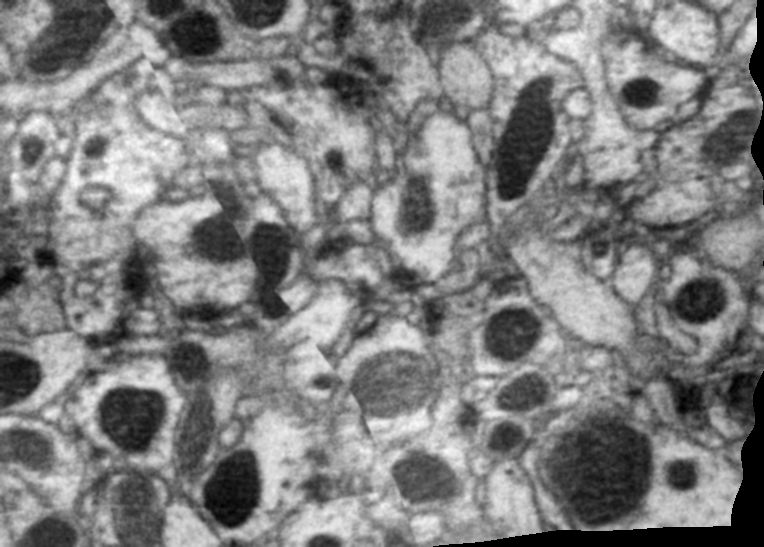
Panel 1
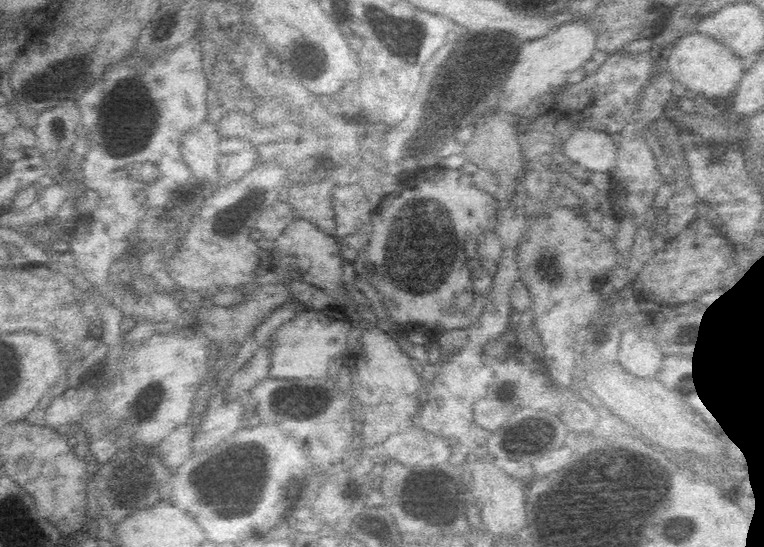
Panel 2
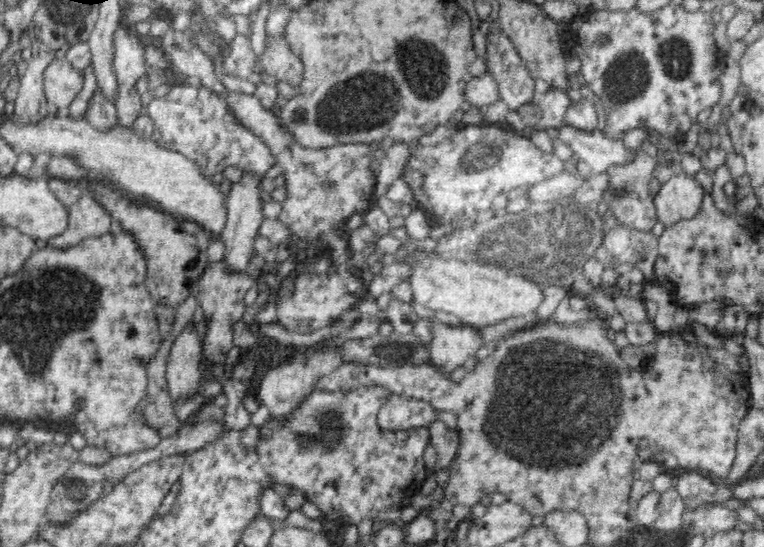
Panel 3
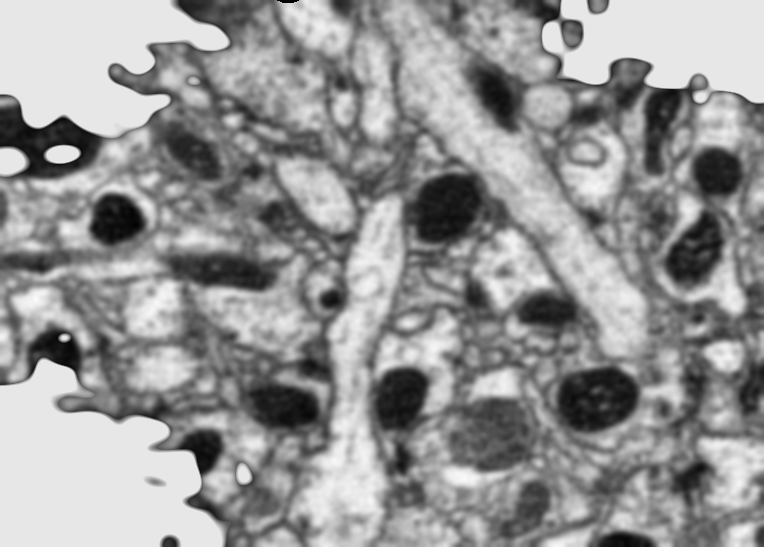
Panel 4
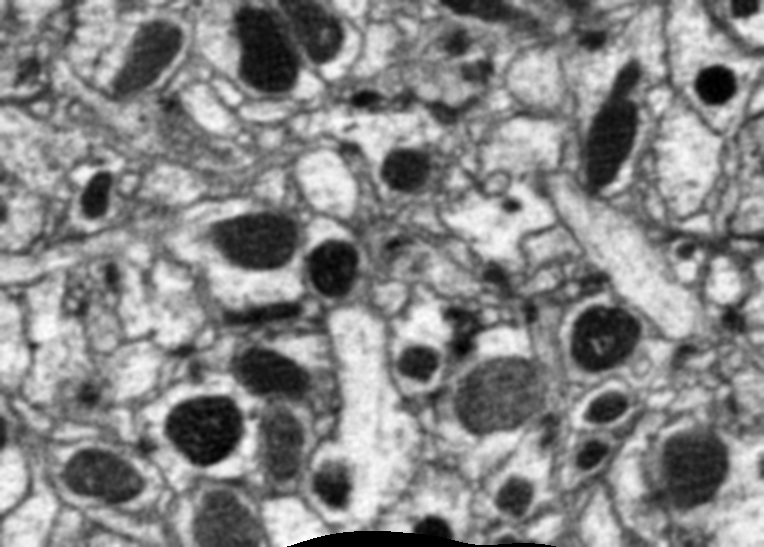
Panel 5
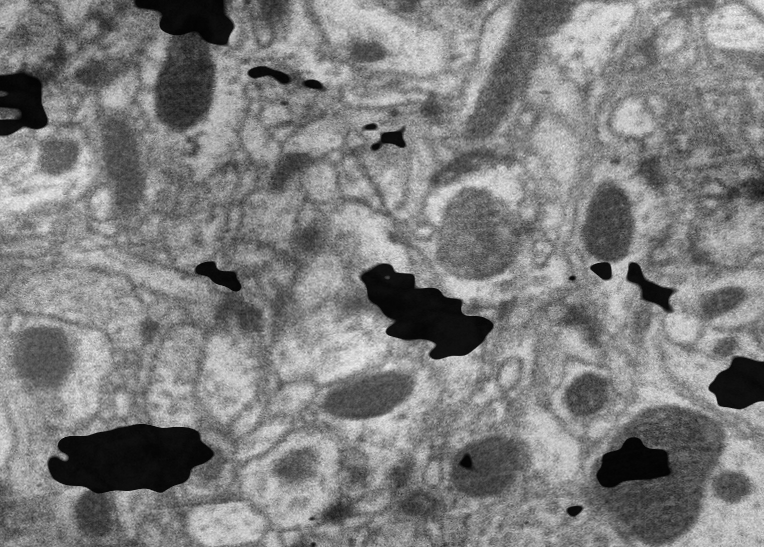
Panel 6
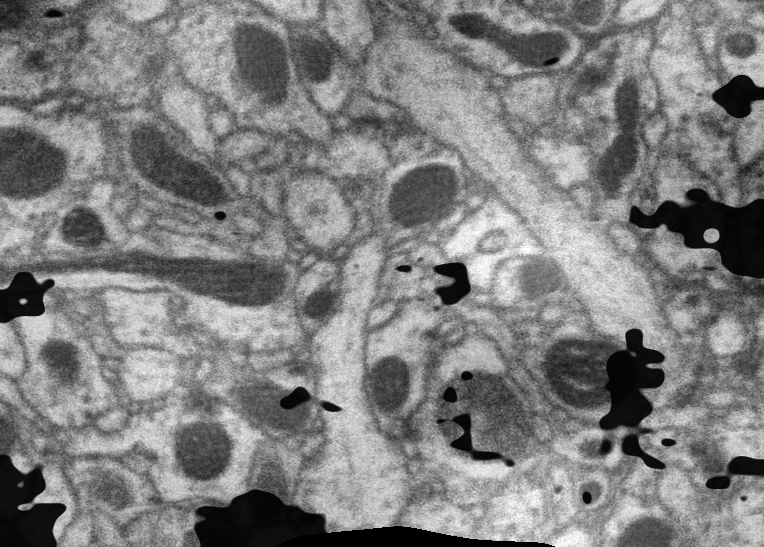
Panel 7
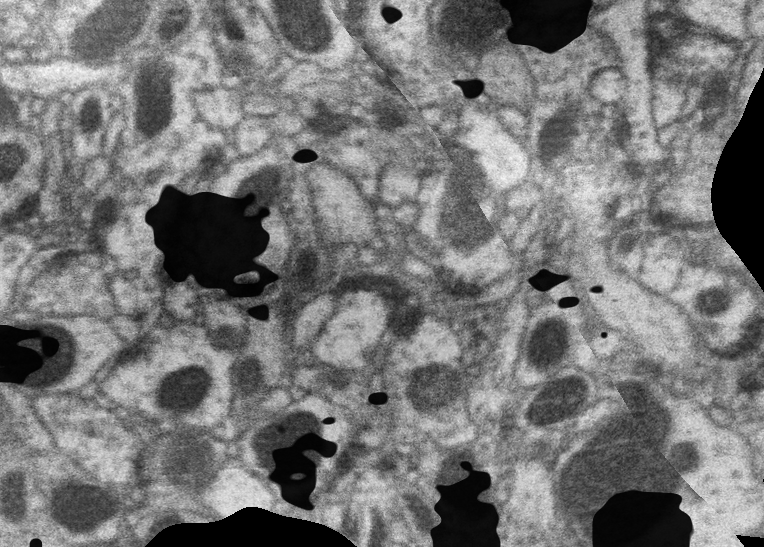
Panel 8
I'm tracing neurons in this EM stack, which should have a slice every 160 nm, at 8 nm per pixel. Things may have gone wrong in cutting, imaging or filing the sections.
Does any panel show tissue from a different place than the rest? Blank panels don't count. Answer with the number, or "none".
3

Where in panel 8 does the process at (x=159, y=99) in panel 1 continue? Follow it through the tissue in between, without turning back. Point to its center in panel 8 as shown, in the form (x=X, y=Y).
(x=224, y=109)

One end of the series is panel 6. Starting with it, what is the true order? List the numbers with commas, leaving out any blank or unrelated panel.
6, 2, 8, 1, 5, 7, 4

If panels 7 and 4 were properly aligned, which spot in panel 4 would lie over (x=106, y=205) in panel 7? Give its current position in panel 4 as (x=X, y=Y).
(x=134, y=184)

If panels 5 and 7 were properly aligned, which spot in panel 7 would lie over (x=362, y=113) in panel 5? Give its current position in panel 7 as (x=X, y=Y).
(x=367, y=139)

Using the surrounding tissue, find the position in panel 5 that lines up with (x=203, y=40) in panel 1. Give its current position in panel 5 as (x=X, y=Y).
(x=277, y=76)

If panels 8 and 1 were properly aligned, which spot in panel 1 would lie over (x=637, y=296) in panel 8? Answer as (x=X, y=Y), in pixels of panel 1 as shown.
(x=610, y=305)

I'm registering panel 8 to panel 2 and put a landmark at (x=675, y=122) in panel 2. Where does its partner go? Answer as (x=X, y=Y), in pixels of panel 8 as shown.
(x=679, y=55)

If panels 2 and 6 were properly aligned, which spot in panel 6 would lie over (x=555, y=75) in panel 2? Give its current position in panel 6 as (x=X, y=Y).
(x=609, y=36)

